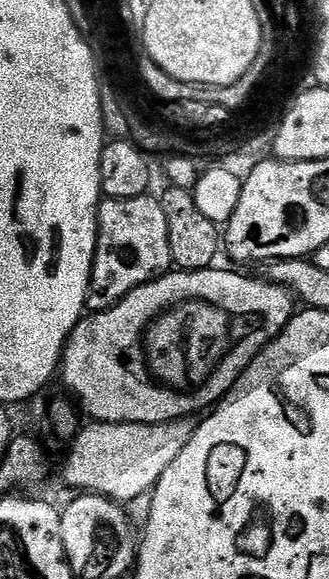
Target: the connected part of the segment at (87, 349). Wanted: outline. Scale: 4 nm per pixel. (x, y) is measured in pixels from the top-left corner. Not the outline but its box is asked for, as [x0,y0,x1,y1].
[59,268,295,424]

